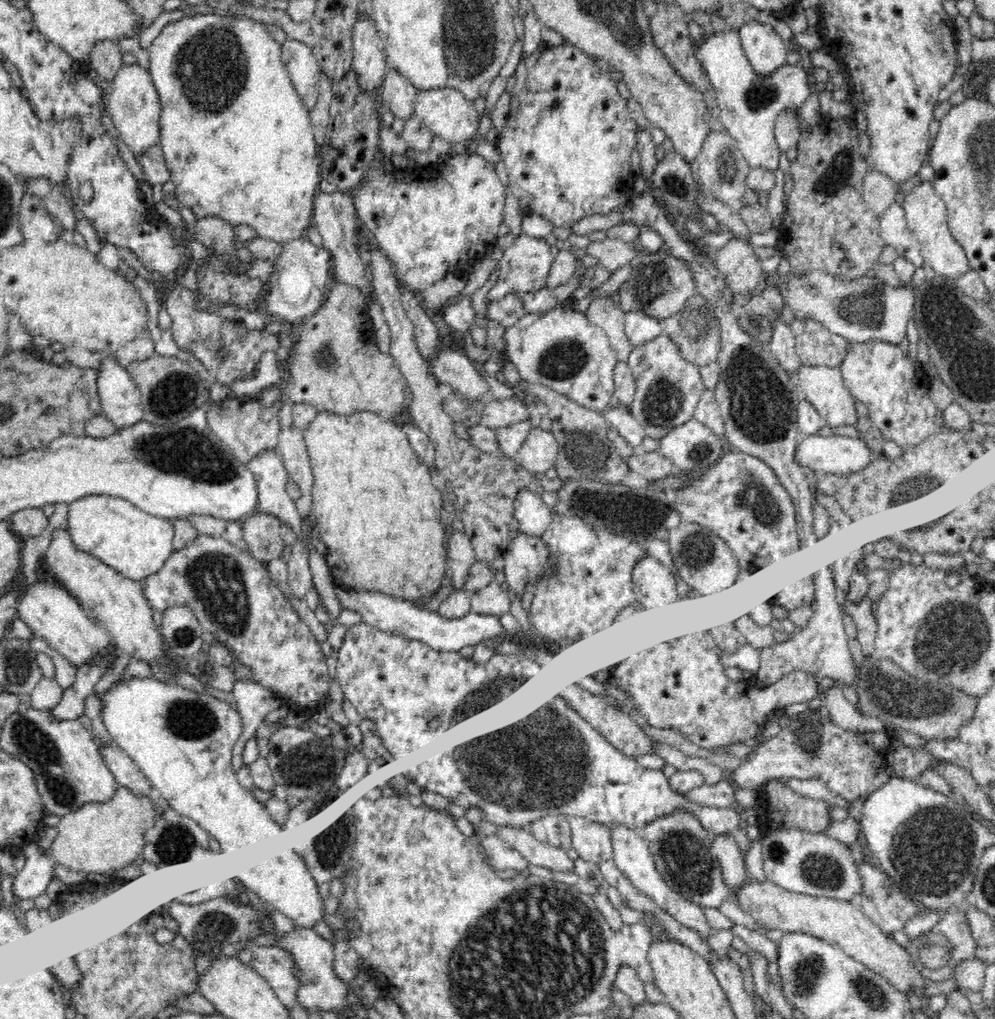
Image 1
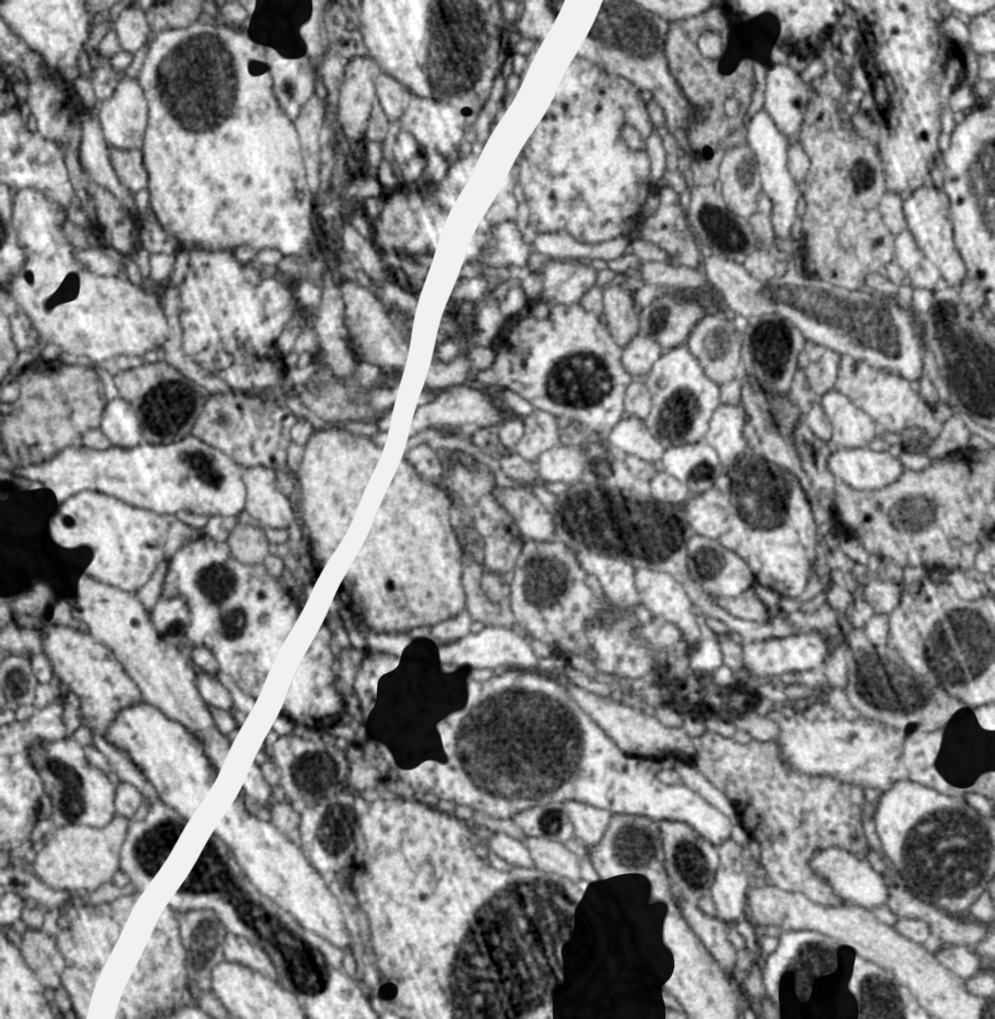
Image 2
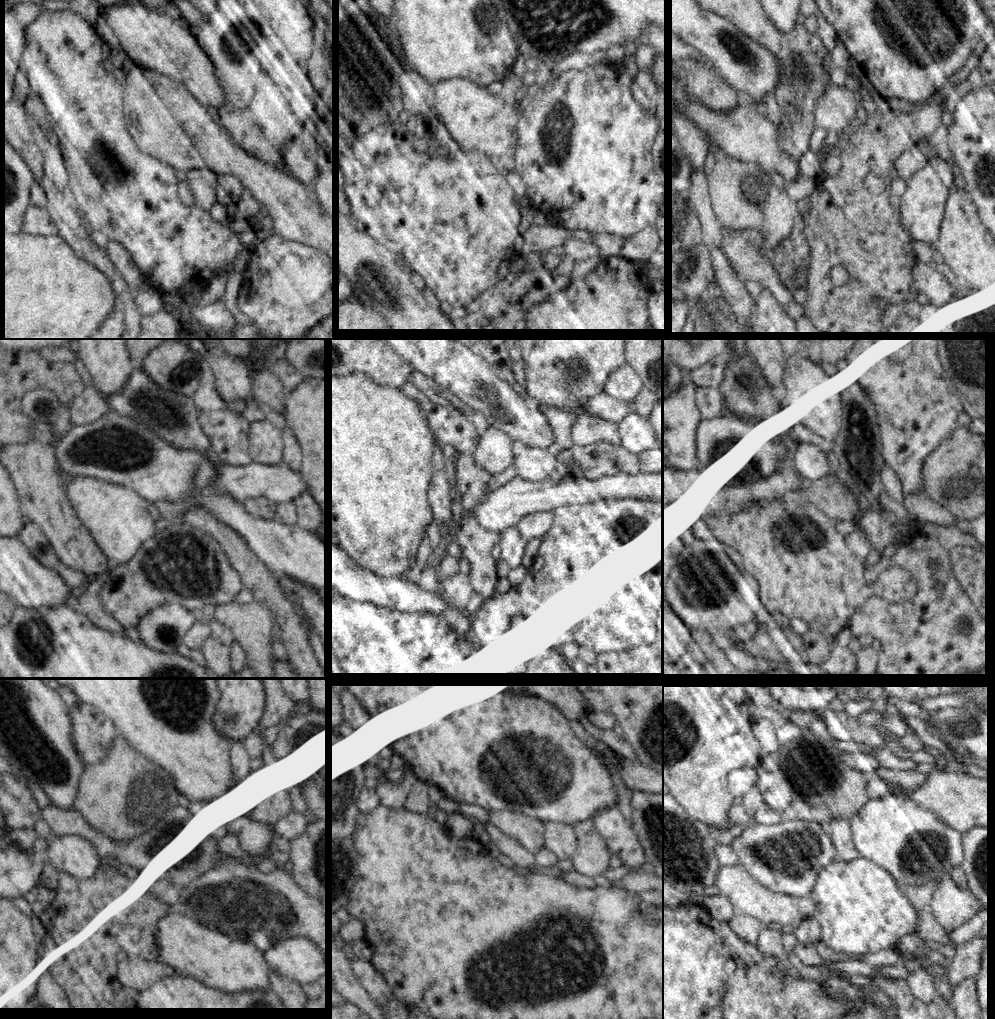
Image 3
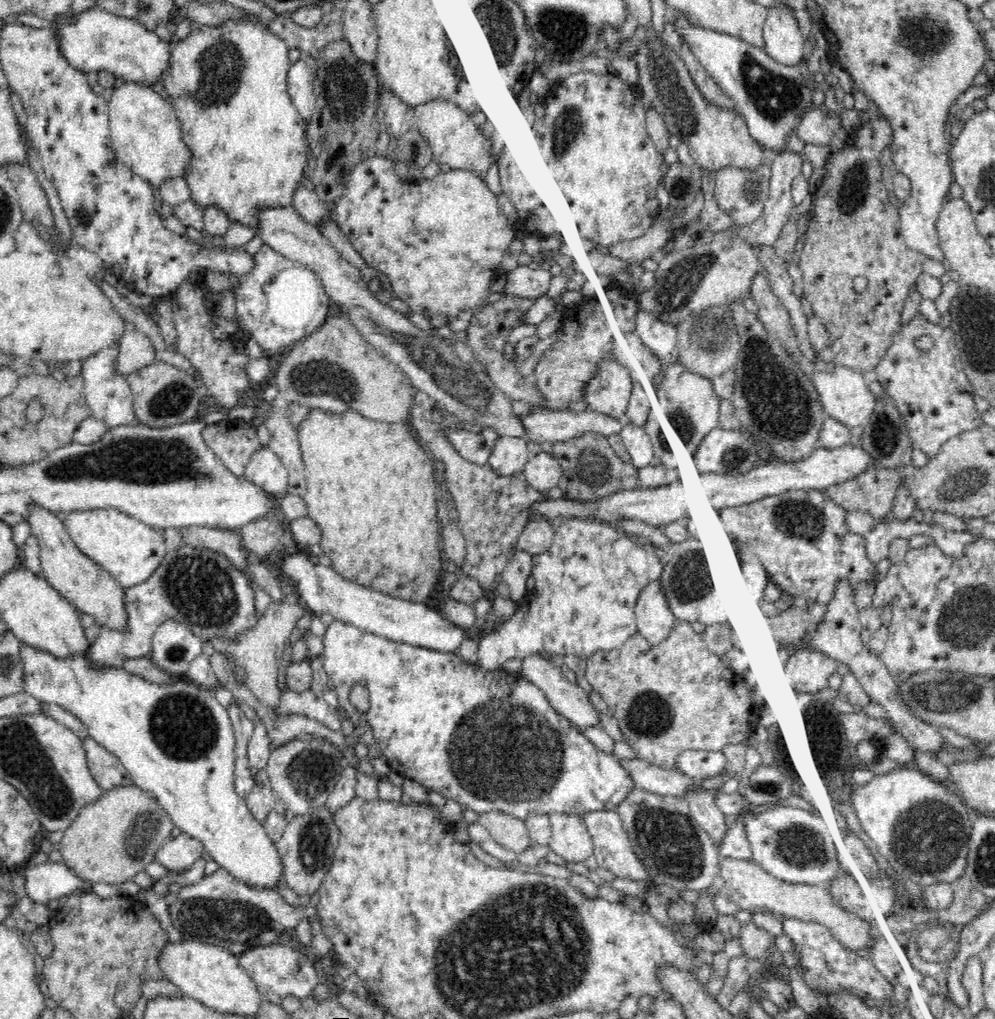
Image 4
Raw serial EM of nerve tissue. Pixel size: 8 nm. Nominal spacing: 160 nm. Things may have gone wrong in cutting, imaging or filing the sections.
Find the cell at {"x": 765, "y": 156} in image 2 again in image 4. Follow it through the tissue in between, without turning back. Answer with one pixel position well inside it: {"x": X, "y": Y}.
{"x": 769, "y": 95}

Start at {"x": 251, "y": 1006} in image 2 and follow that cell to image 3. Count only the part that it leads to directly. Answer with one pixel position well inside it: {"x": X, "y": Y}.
{"x": 225, "y": 964}

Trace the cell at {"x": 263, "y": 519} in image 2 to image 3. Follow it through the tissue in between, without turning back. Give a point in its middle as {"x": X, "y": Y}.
{"x": 266, "y": 442}

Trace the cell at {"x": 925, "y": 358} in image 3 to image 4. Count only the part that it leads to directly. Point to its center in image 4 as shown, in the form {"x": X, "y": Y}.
{"x": 935, "y": 396}

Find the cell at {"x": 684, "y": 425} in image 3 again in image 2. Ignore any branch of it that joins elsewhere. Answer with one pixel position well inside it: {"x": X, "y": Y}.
{"x": 684, "y": 400}

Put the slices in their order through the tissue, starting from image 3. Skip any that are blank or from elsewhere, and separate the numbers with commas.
3, 4, 1, 2

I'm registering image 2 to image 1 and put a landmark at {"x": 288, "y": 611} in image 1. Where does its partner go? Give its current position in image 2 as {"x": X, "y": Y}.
{"x": 280, "y": 611}

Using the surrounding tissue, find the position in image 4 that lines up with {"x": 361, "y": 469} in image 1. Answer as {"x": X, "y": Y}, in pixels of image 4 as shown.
{"x": 356, "y": 481}

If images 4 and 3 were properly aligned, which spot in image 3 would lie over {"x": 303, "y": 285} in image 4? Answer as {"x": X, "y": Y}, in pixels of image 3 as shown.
{"x": 314, "y": 269}

